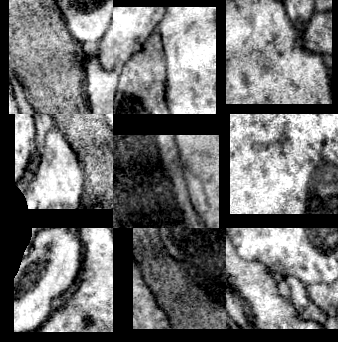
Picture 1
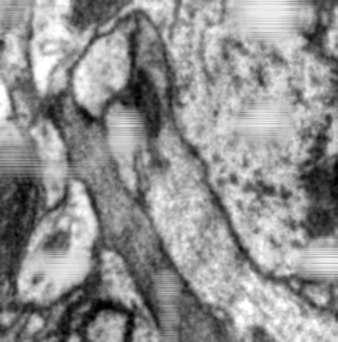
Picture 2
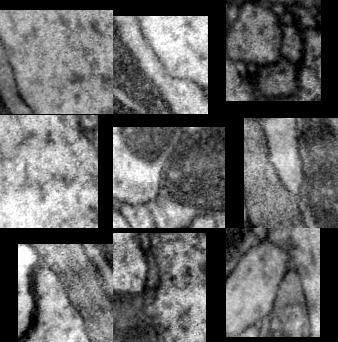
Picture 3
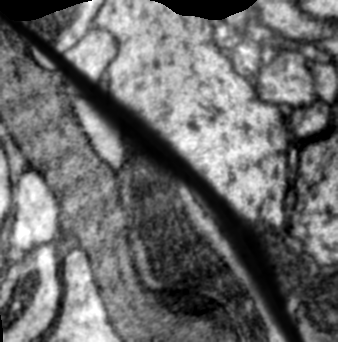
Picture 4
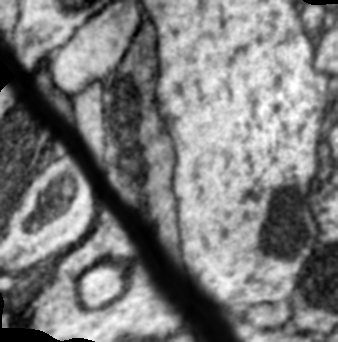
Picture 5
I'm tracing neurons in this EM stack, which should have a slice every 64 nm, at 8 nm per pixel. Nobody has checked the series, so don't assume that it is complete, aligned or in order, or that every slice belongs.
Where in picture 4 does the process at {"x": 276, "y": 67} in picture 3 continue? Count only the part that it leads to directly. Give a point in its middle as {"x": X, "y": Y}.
{"x": 309, "y": 122}

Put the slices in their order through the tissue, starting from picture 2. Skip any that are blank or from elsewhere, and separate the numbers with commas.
2, 5, 3, 4, 1

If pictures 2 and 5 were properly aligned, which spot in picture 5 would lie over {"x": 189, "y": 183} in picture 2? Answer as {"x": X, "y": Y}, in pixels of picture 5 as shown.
{"x": 158, "y": 180}

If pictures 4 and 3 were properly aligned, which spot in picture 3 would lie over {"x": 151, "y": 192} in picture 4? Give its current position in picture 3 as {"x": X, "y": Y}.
{"x": 327, "y": 210}

